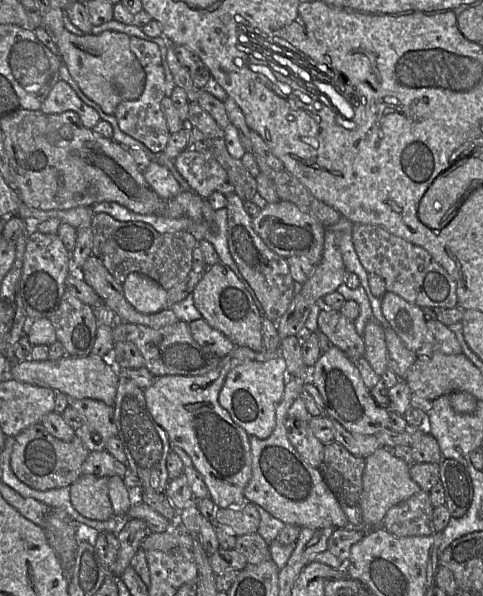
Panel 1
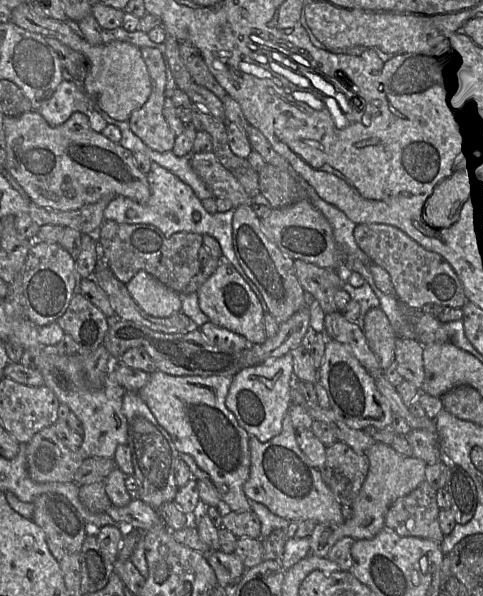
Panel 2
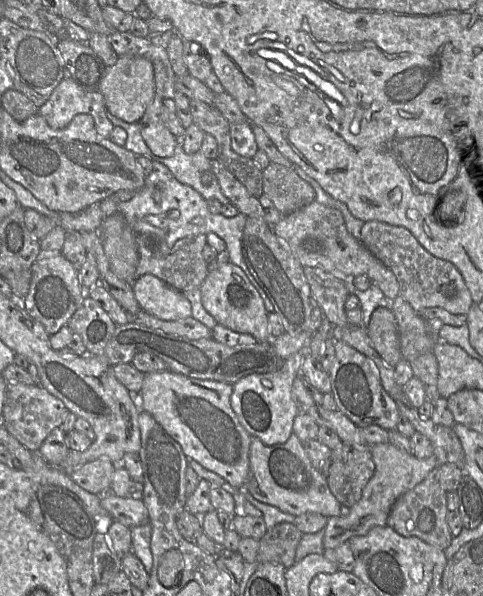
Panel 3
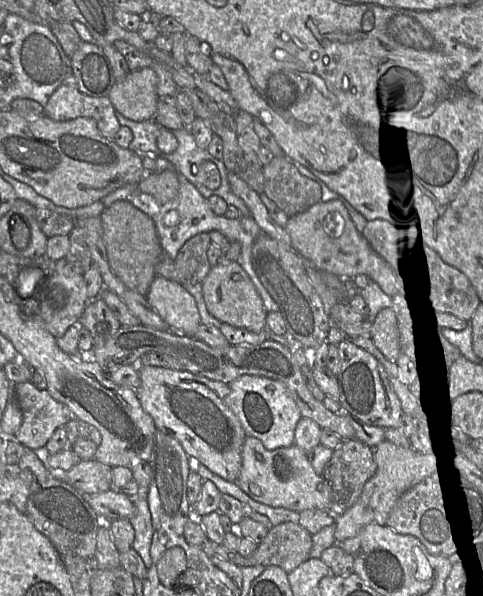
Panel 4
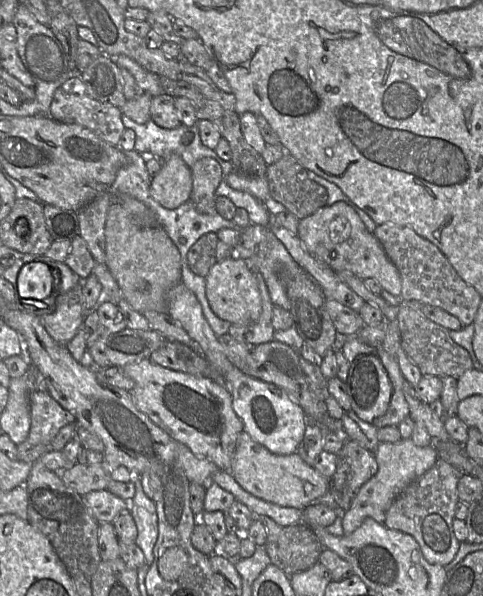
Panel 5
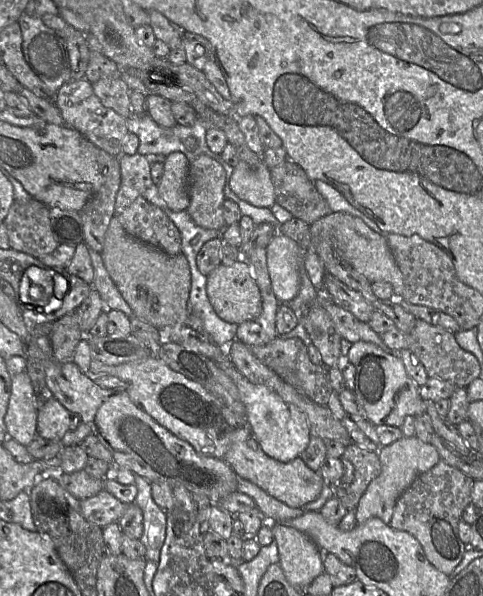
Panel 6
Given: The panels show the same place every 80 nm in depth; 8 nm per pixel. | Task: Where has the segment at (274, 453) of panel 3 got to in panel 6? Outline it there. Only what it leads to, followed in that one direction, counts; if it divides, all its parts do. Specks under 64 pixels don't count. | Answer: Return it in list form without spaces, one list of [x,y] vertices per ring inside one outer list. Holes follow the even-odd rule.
[[[238,427],[232,433],[232,442],[223,460],[234,470],[239,479],[257,485],[270,496],[292,508],[303,508],[316,500],[324,486],[320,474],[309,469],[301,459],[282,463],[267,456],[248,427]]]

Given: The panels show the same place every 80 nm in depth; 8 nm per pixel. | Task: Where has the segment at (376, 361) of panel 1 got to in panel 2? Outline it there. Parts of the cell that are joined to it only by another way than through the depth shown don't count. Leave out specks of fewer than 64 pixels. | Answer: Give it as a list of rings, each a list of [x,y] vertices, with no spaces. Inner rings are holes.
[[[373,308],[367,312],[363,331],[370,349],[379,360],[381,369],[385,371],[395,363],[397,336],[381,308]]]

